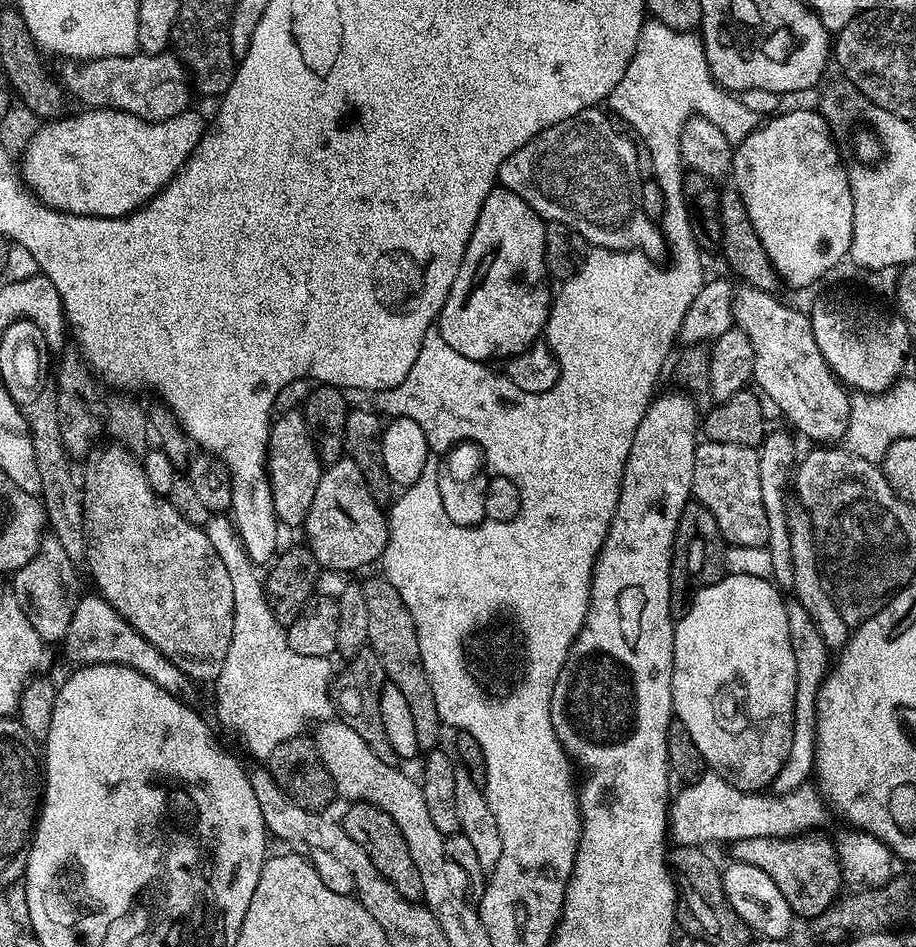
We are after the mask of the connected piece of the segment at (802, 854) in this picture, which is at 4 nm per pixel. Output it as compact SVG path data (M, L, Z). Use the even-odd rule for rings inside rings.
M817 834L787 836L786 838L742 838L731 841L731 859L746 862L746 866L755 866L763 870L782 890L786 902L790 902L797 917L805 916L808 922L821 916L835 904L841 895L842 873L840 859L836 856L836 845L831 839Z

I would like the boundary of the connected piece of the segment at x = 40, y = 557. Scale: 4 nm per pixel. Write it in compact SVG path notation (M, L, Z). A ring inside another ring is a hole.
M51 534L40 541L40 550L26 566L22 566L12 577L11 591L20 598L20 605L30 618L30 626L38 630L38 634L46 642L63 641L66 630L70 626L70 618L74 616L78 591L76 592L77 565L62 550L62 542Z

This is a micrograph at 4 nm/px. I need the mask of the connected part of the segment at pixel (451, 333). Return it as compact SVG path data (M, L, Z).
M502 186L493 188L486 202L482 202L482 214L478 214L474 234L470 234L462 266L458 266L458 278L454 278L454 286L450 286L450 294L438 317L442 338L446 338L447 344L454 346L458 354L481 362L503 361L525 352L543 337L550 307L550 292L548 296L548 288L544 285L544 225L540 215L526 206L518 194Z

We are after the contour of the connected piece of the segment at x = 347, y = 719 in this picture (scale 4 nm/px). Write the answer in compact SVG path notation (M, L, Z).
M365 646L345 664L348 665L341 672L339 669L332 678L331 694L335 715L346 726L350 726L350 730L354 730L354 734L358 734L358 738L362 738L362 742L366 742L366 746L370 746L370 750L378 754L378 758L389 762L395 761L397 757L394 754L394 746L390 746L390 737L382 727L380 691L385 686L386 677L378 654L371 646Z

